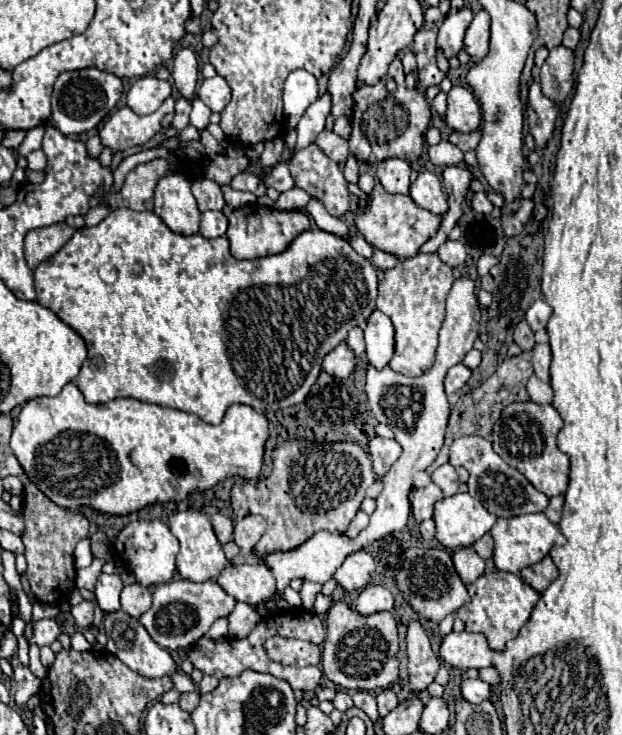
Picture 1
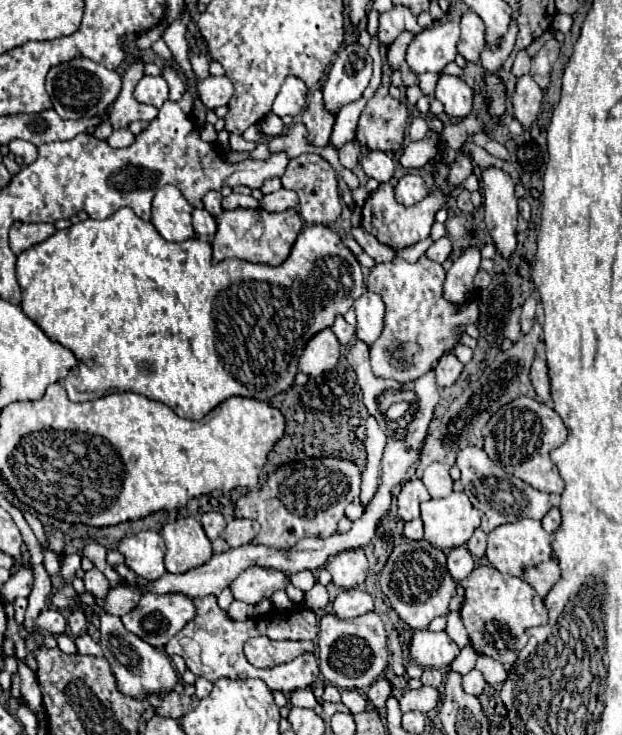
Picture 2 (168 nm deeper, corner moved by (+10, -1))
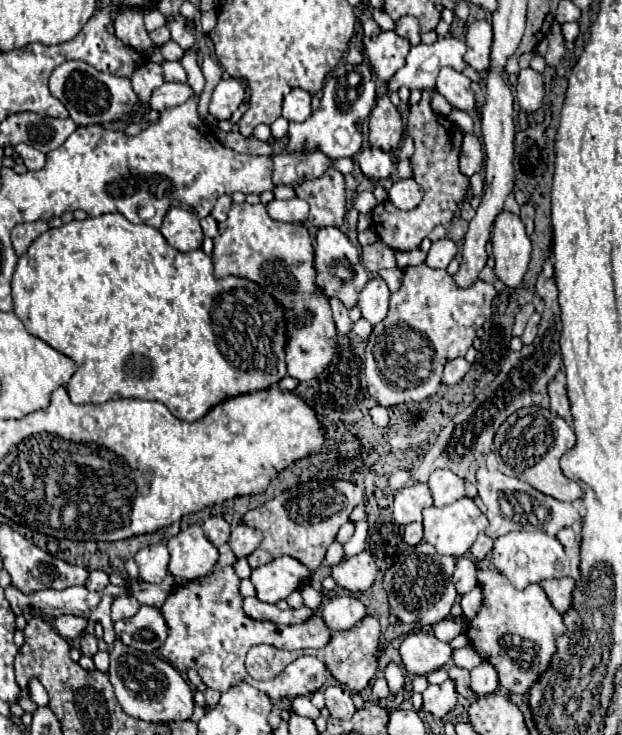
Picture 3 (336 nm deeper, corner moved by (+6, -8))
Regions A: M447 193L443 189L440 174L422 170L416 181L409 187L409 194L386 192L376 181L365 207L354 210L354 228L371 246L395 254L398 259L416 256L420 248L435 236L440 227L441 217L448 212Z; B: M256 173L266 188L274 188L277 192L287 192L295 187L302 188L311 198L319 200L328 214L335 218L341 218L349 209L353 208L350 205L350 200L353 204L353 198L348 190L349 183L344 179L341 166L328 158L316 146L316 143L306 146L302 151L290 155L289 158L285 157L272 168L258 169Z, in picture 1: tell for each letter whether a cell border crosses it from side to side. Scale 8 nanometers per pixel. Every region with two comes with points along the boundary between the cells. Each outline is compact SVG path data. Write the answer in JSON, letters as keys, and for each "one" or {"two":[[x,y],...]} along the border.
{"A":{"two":[[409,194],[411,199],[420,207],[441,216]]},"B":{"two":[[289,158],[288,171],[295,186]]}}

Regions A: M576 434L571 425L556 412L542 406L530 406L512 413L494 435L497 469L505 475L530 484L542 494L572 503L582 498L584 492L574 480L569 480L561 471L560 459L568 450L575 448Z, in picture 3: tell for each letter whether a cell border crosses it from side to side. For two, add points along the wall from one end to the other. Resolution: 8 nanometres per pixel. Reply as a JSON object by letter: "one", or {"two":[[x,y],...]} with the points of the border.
{"A":"one"}

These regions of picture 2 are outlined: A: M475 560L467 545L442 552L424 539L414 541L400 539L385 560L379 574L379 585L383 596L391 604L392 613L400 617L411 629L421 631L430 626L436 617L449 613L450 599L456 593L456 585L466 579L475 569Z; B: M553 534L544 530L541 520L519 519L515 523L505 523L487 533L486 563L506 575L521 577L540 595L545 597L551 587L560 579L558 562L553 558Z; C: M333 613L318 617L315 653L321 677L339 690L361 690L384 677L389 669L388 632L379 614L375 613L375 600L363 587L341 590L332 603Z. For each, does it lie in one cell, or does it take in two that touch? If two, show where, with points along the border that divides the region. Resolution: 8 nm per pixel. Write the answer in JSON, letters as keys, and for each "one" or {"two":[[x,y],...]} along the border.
{"A":{"two":[[446,552],[447,571],[456,584]]},"B":{"two":[[552,558],[550,557],[531,566],[521,576]]},"C":{"two":[[374,612],[365,612],[351,618],[342,618],[332,613]]}}

